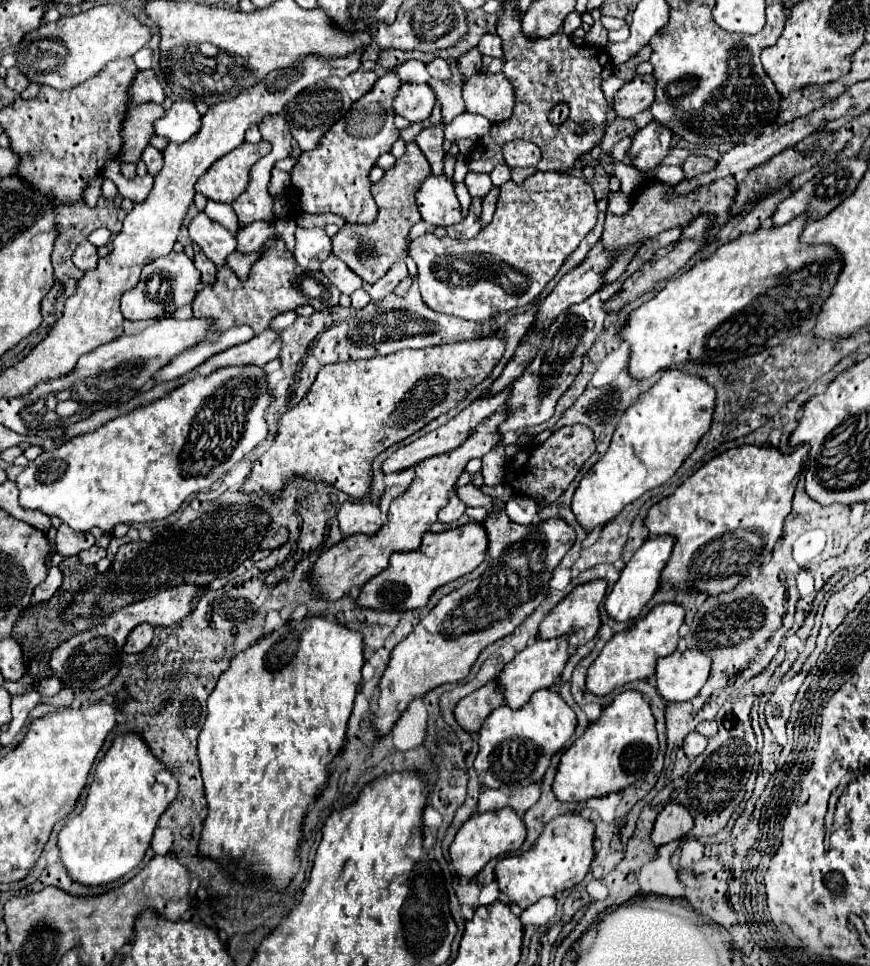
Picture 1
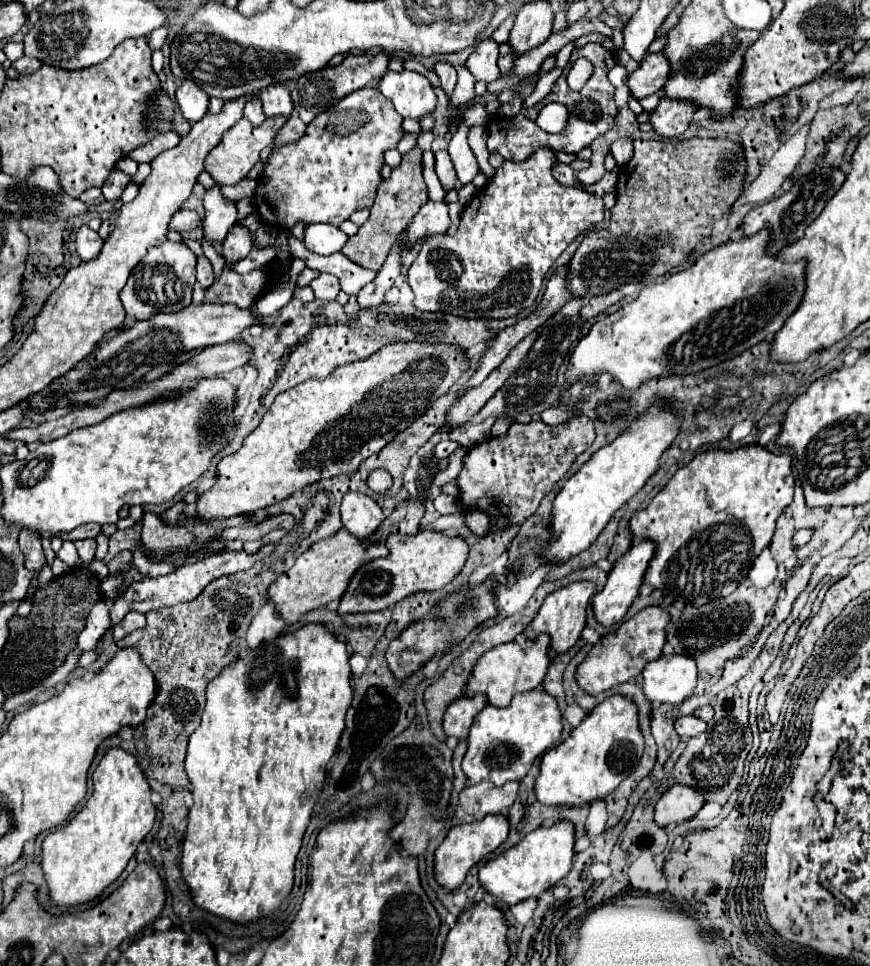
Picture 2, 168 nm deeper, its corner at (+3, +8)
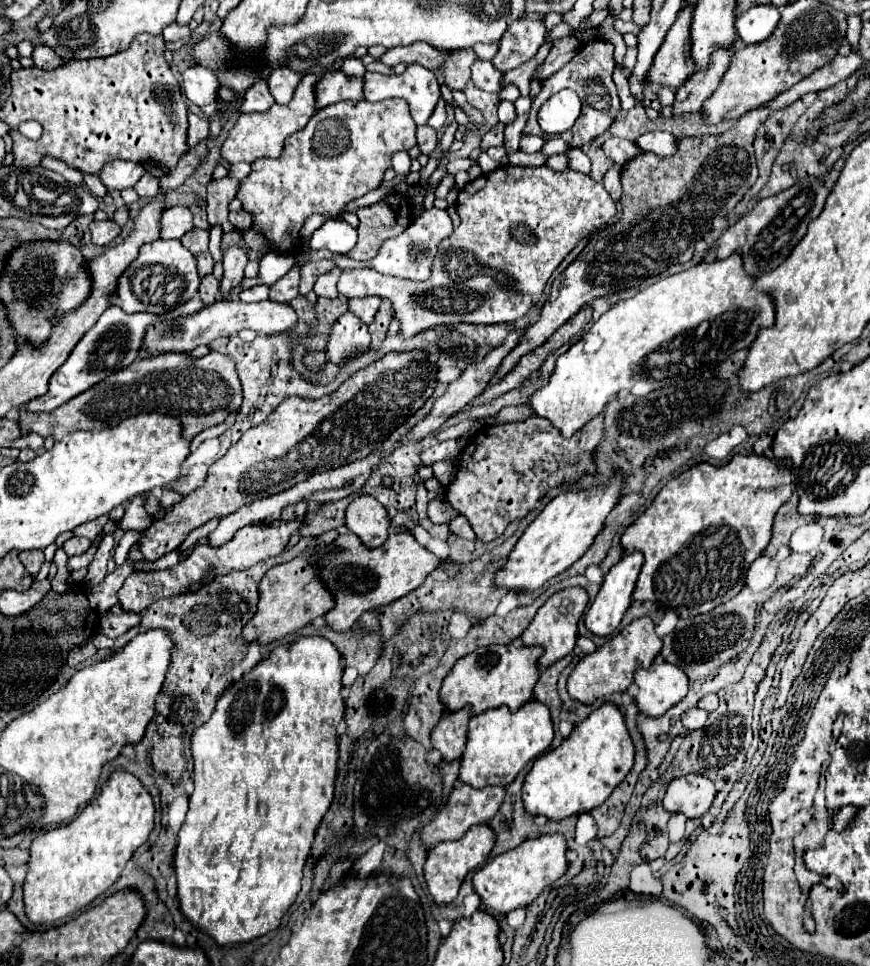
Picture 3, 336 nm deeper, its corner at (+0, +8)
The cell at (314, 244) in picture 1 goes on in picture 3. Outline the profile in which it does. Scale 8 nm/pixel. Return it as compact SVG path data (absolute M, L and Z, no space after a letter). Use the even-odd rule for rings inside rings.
M328 219L310 237L310 249L328 249L332 253L348 253L356 245L356 229L344 219Z

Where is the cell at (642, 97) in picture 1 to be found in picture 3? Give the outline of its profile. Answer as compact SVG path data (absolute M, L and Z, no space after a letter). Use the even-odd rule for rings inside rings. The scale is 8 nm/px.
M684 3L678 19L670 27L662 47L654 57L654 65L648 73L650 83L664 87L680 87L694 73L692 57L690 57L690 23L692 23L692 3Z

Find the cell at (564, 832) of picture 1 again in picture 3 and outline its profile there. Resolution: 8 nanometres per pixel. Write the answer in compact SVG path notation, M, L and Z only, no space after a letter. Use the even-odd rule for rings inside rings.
M562 833L540 835L526 839L516 849L502 853L484 867L480 867L472 877L472 885L486 907L498 913L508 913L518 907L528 907L548 885L560 879L566 873L566 869L568 869L568 861L566 861L564 835Z

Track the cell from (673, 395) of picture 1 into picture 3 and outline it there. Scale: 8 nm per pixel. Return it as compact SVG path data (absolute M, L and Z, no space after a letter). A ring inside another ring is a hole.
M620 475L612 479L608 489L590 489L570 493L564 491L554 497L542 513L526 527L514 549L510 551L504 565L494 575L494 585L508 591L536 591L548 579L566 571L572 563L576 563L584 551L592 545L594 537L600 533L604 519L614 509L620 499Z

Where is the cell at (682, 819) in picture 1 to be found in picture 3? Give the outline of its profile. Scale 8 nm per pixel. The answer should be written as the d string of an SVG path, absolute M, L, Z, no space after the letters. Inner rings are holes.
M688 773L668 785L664 809L670 813L684 813L690 819L702 817L710 809L714 797L716 787L708 777L700 773Z

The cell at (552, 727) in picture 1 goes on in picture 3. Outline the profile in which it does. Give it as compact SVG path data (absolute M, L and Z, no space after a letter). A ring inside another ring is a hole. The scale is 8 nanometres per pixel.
M534 699L524 703L516 713L512 713L508 707L498 707L498 709L488 709L480 715L472 715L468 725L466 749L460 757L458 779L472 787L486 787L486 785L506 787L528 765L528 761L540 757L550 747L552 737L554 729L550 711L546 705Z

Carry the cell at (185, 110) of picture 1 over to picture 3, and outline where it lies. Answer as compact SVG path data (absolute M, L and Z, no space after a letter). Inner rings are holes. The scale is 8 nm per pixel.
M190 65L182 73L182 77L184 77L184 83L182 83L184 93L194 105L202 107L216 101L218 85L212 69L208 69L206 65Z

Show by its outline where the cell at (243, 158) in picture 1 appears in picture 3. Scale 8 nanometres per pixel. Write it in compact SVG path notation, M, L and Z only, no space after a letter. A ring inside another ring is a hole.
M304 73L300 79L300 85L296 87L296 93L292 97L292 101L288 105L272 105L268 111L264 113L242 113L234 125L234 129L230 131L228 139L222 145L222 157L228 163L254 163L260 157L280 157L282 147L284 147L284 139L290 137L292 133L300 131L306 127L306 123L310 121L310 117L316 113L316 81L320 77L316 73Z

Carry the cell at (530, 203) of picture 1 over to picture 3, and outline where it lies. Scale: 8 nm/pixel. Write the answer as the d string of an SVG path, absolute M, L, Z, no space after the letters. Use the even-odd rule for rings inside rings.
M506 165L506 167L500 167L500 169L492 171L492 173L480 175L478 179L466 183L466 187L458 193L456 211L458 211L462 223L460 223L460 227L454 229L454 233L452 233L448 239L444 239L444 241L438 245L440 251L438 251L438 257L434 259L432 275L430 275L428 281L416 283L416 281L411 281L410 279L396 279L396 277L380 275L380 273L376 273L374 269L366 269L366 267L364 267L364 269L348 269L348 271L344 271L344 273L340 275L340 281L338 281L338 291L340 291L342 295L346 295L348 299L352 299L352 297L368 297L368 295L380 297L382 301L388 299L388 301L392 303L392 317L400 323L400 329L398 329L398 331L400 331L400 335L406 337L406 339L414 337L416 333L422 333L424 329L432 329L432 327L436 327L436 325L454 325L454 323L478 323L478 325L512 323L512 321L524 317L524 315L530 311L530 307L538 303L538 299L542 297L542 291L544 291L544 287L546 287L546 281L550 279L550 275L554 273L554 269L564 261L564 257L566 257L586 235L594 233L594 231L600 229L604 223L608 223L608 221L614 219L614 215L616 215L616 205L614 205L612 197L608 195L608 191L604 189L604 185L600 185L600 183L592 181L588 175L576 173L576 171L572 171L572 169L554 171L554 169L546 167L546 165L544 165L544 167L514 167L514 165ZM520 221L526 223L526 225L534 231L534 235L538 237L538 243L536 243L536 245L528 247L528 245L522 245L522 243L518 243L518 241L514 241L514 239L510 237L510 223L520 223Z

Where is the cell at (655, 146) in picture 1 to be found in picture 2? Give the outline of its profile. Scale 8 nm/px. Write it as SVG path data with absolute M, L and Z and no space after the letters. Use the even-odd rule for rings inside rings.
M661 99L657 109L651 113L649 123L661 139L677 139L689 127L689 121L695 111L697 107L693 103Z

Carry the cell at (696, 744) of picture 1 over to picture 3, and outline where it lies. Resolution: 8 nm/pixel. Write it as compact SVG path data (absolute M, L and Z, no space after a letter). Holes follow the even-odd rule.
M694 707L694 709L690 709L690 711L686 711L686 713L682 715L682 723L684 723L686 729L692 731L692 729L700 729L700 727L704 727L706 717L708 717L708 713L706 713L704 709Z

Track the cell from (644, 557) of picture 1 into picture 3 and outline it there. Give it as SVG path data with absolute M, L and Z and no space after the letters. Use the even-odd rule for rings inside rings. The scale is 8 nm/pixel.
M630 551L626 553L606 575L604 575L604 583L592 603L592 607L588 609L586 617L584 617L584 625L590 633L598 635L598 637L608 637L614 633L614 629L620 625L626 609L630 607L632 601L632 591L636 587L636 579L640 573L640 565L642 565L642 553L640 551Z

